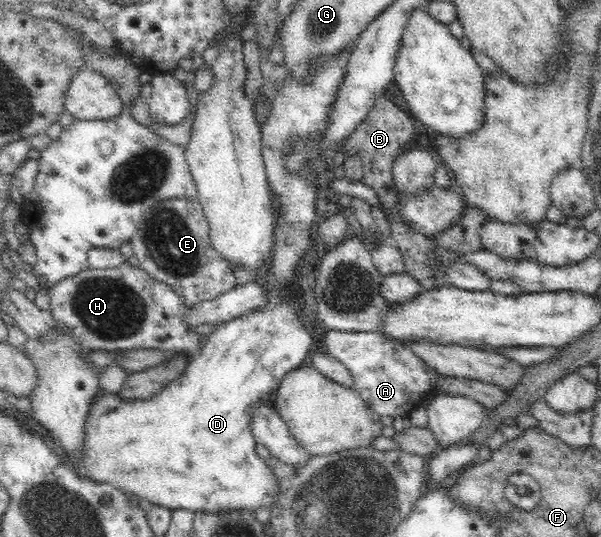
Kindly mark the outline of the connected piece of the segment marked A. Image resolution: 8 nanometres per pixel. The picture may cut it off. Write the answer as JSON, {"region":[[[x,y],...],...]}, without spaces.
{"region":[[[327,329],[325,341],[328,354],[351,373],[353,390],[379,417],[402,417],[410,413],[426,393],[434,392],[433,387],[439,376],[437,371],[420,362],[402,341],[388,337],[384,332]]]}

